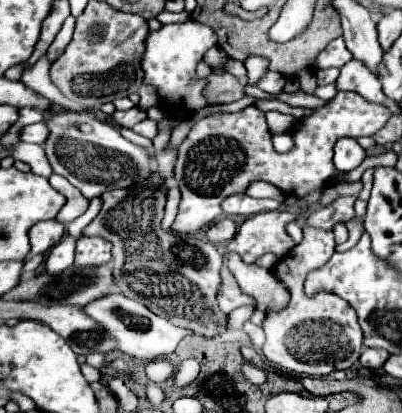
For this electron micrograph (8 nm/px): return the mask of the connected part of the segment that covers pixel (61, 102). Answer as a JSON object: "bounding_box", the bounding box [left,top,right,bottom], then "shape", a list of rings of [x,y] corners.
{"bounding_box":[21,55,86,112],"shape":[[[46,55],[41,57],[36,64],[28,71],[24,71],[21,76],[21,81],[35,92],[47,97],[53,104],[62,107],[63,109],[82,112],[86,111],[78,103],[67,99],[55,87],[49,78],[50,62]]]}

